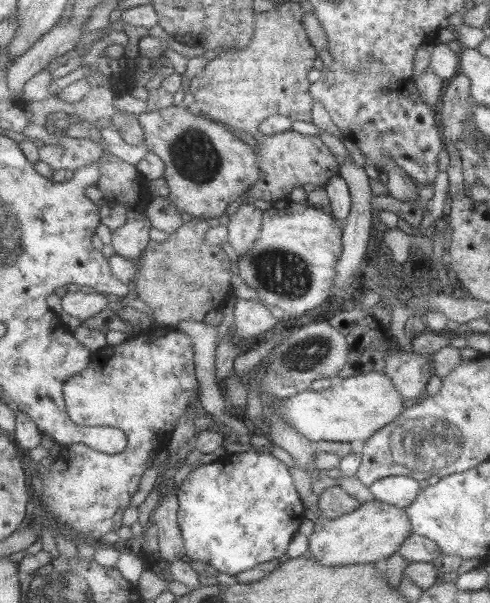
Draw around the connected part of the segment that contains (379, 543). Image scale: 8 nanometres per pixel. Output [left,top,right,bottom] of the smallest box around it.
[309,500,413,566]

